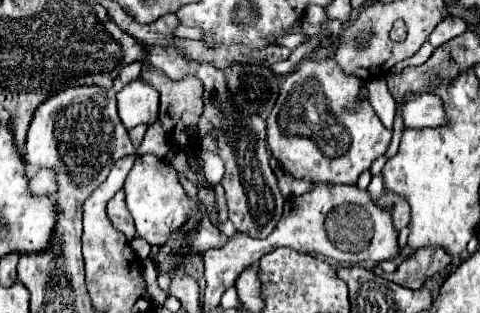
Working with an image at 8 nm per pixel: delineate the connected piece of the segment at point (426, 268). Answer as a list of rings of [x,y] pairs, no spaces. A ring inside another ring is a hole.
[[[421,247],[421,249],[417,249],[417,253],[411,259],[403,261],[395,273],[385,273],[379,265],[373,267],[373,273],[381,275],[389,281],[395,281],[399,285],[405,285],[409,289],[417,289],[417,287],[423,287],[427,277],[431,277],[439,269],[445,269],[451,261],[453,261],[453,257],[447,255],[447,251],[443,251],[443,249],[435,251],[433,247],[425,247],[425,249]]]

